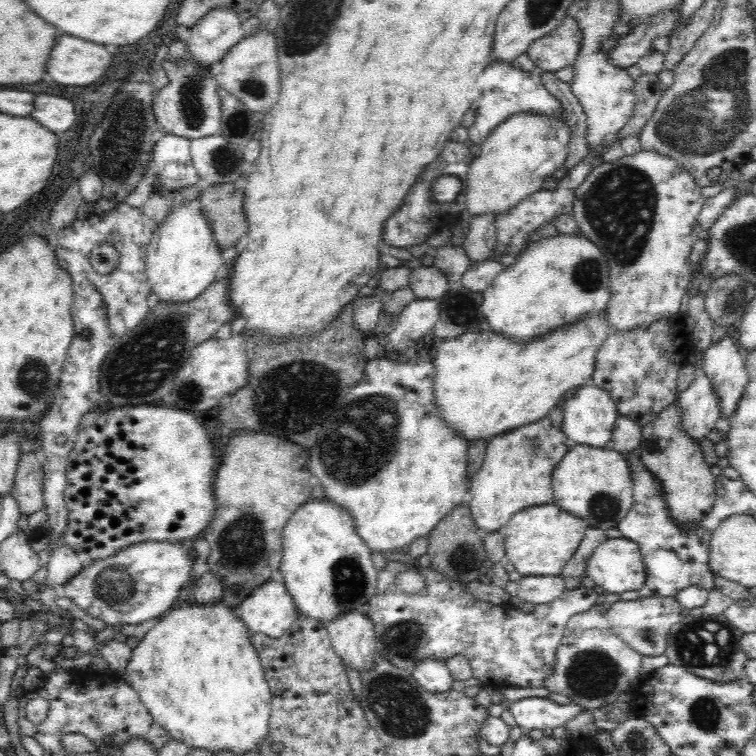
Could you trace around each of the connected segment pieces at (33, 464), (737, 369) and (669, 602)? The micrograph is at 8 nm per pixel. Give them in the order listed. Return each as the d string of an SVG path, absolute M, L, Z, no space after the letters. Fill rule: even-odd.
M28 452L21 456L12 493L22 514L34 514L45 507L43 495L44 462L40 452Z
M724 335L710 344L703 355L703 369L720 397L720 411L732 416L748 382L745 353L734 336Z
M642 597L637 600L624 601L612 604L607 610L608 621L615 636L620 637L630 648L644 656L662 656L667 648L667 638L670 628L689 615L689 610L672 598Z

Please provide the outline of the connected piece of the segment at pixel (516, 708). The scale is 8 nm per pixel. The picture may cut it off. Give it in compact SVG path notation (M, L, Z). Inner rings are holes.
M528 697L511 701L506 707L516 719L521 729L531 731L534 728L558 728L565 726L582 709L577 704L558 704L546 697Z

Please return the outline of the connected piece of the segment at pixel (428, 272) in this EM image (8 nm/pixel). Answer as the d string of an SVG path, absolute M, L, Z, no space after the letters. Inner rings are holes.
M434 265L416 267L410 274L409 287L414 290L414 296L418 299L438 299L451 286L448 276Z

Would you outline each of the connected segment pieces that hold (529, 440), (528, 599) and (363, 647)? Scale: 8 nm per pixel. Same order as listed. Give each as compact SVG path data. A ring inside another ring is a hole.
M546 416L489 440L482 467L470 479L467 500L482 534L500 530L522 508L554 503L552 470L569 450L566 439Z
M523 576L517 584L517 595L529 609L554 601L567 589L562 576Z
M348 609L335 618L327 622L326 628L344 665L358 669L358 672L371 667L378 654L371 618L361 609Z

